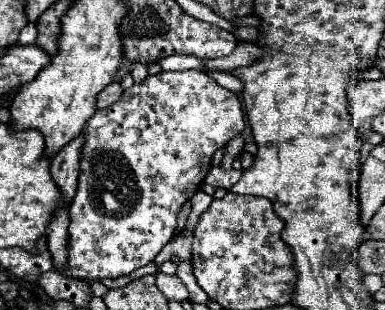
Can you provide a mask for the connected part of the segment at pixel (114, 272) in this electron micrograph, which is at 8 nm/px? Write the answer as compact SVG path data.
M189 69L189 71L161 71L159 75L149 75L147 81L143 83L135 83L133 87L125 89L121 99L117 103L113 103L107 109L99 109L85 125L83 131L83 147L81 147L81 173L79 173L79 187L77 187L77 195L69 207L69 215L71 215L71 225L69 225L69 259L67 259L67 269L63 269L61 273L67 277L77 277L77 279L87 279L87 281L95 281L95 279L117 279L123 275L129 275L133 269L139 269L147 263L151 263L155 259L155 255L171 241L173 231L177 227L177 213L181 209L181 205L191 199L195 195L195 191L199 189L199 185L203 183L205 175L211 169L211 157L217 149L221 149L225 143L229 143L235 135L239 135L245 127L245 119L243 119L243 111L241 111L241 103L237 99L237 95L229 89L219 87L205 71L197 71L197 69Z

